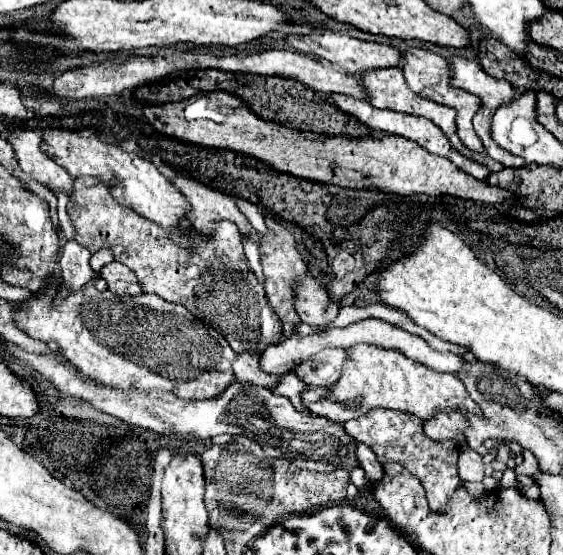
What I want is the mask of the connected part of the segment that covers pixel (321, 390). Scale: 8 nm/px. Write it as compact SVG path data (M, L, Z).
M309 387L309 389L303 393L303 405L309 405L309 403L317 401L317 399L321 399L323 395L325 395L325 397L329 395L327 387Z

